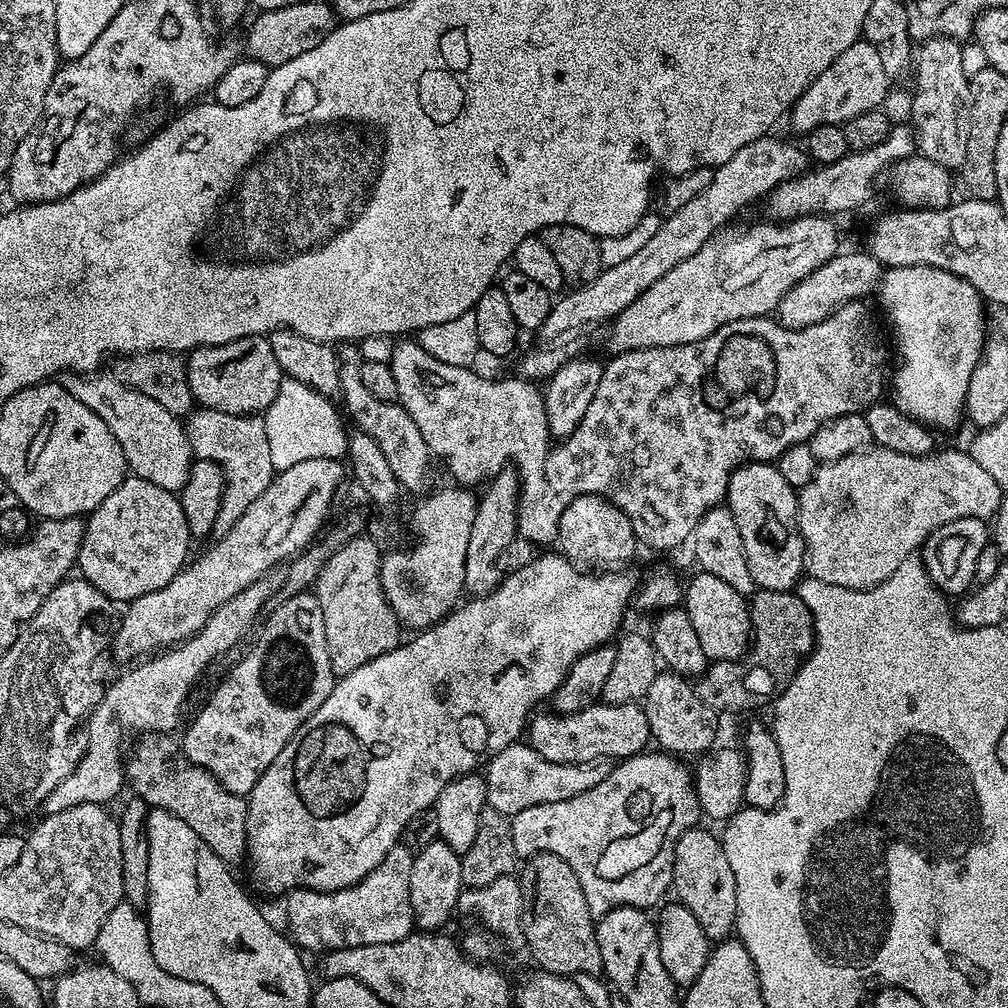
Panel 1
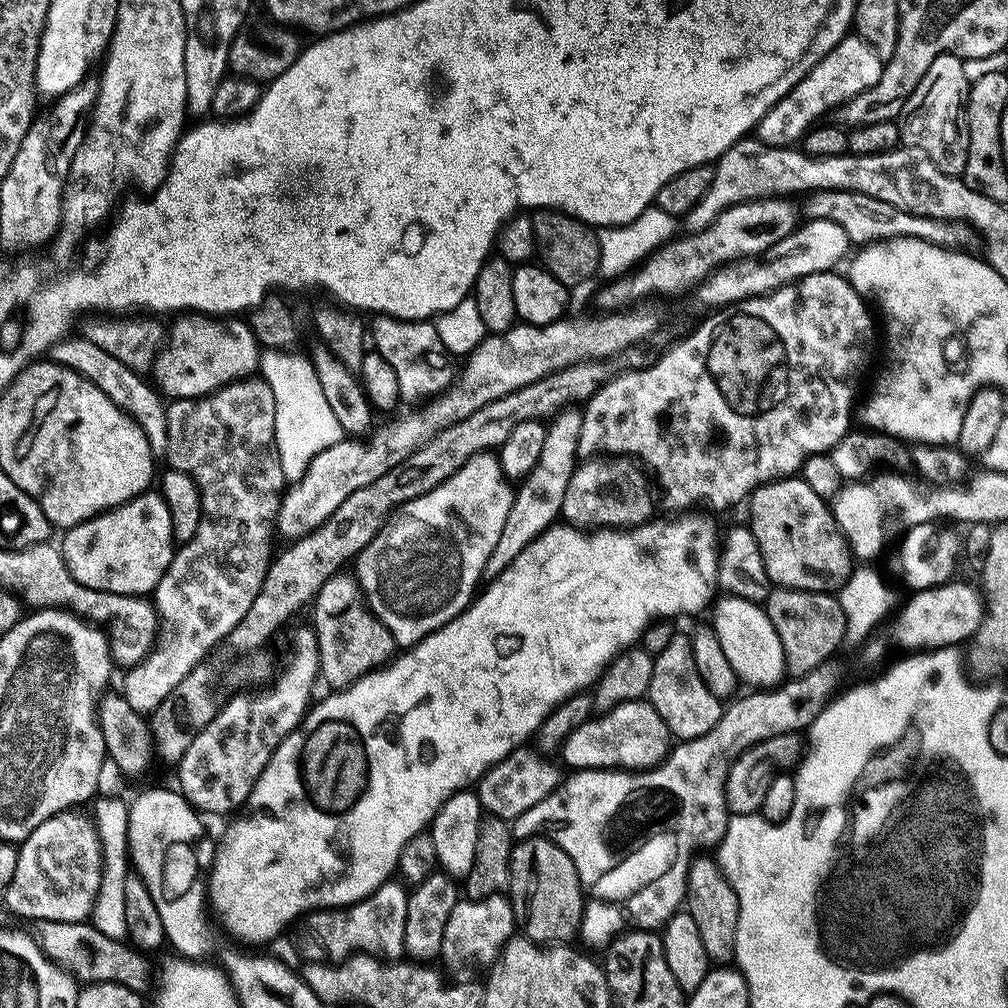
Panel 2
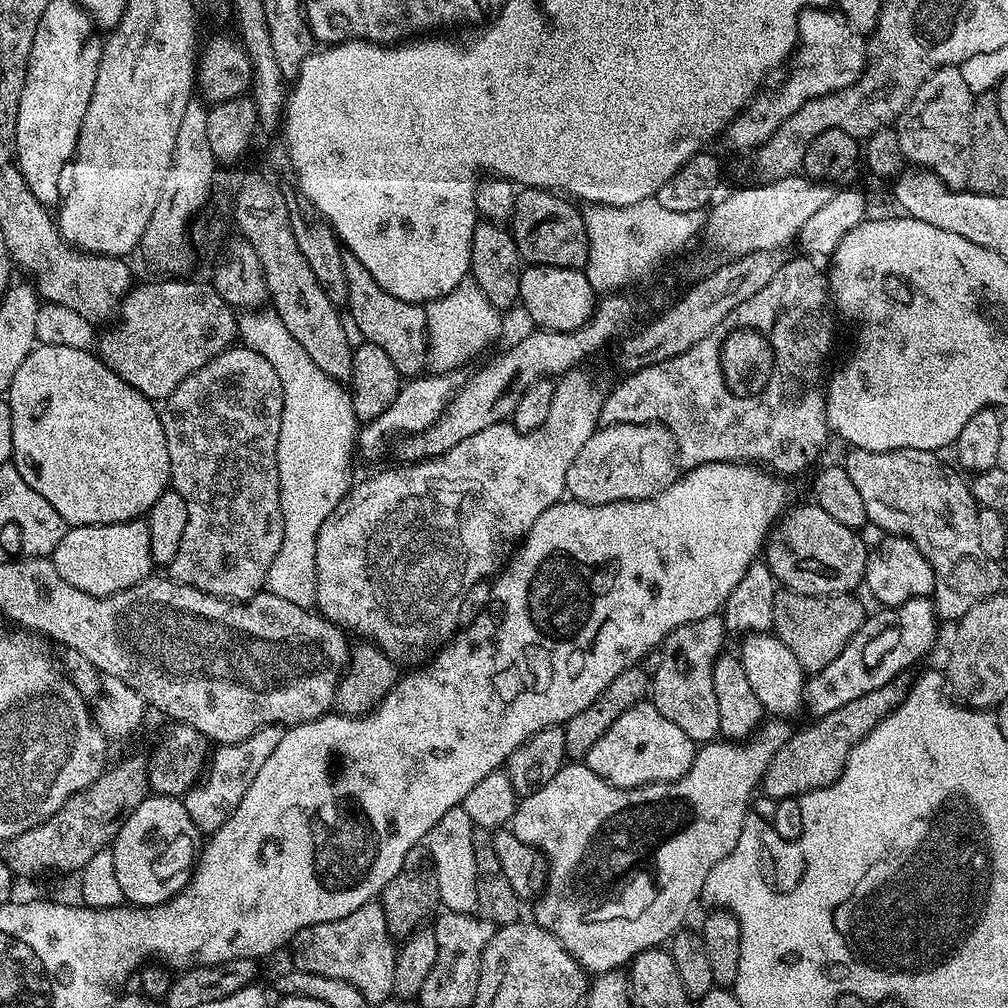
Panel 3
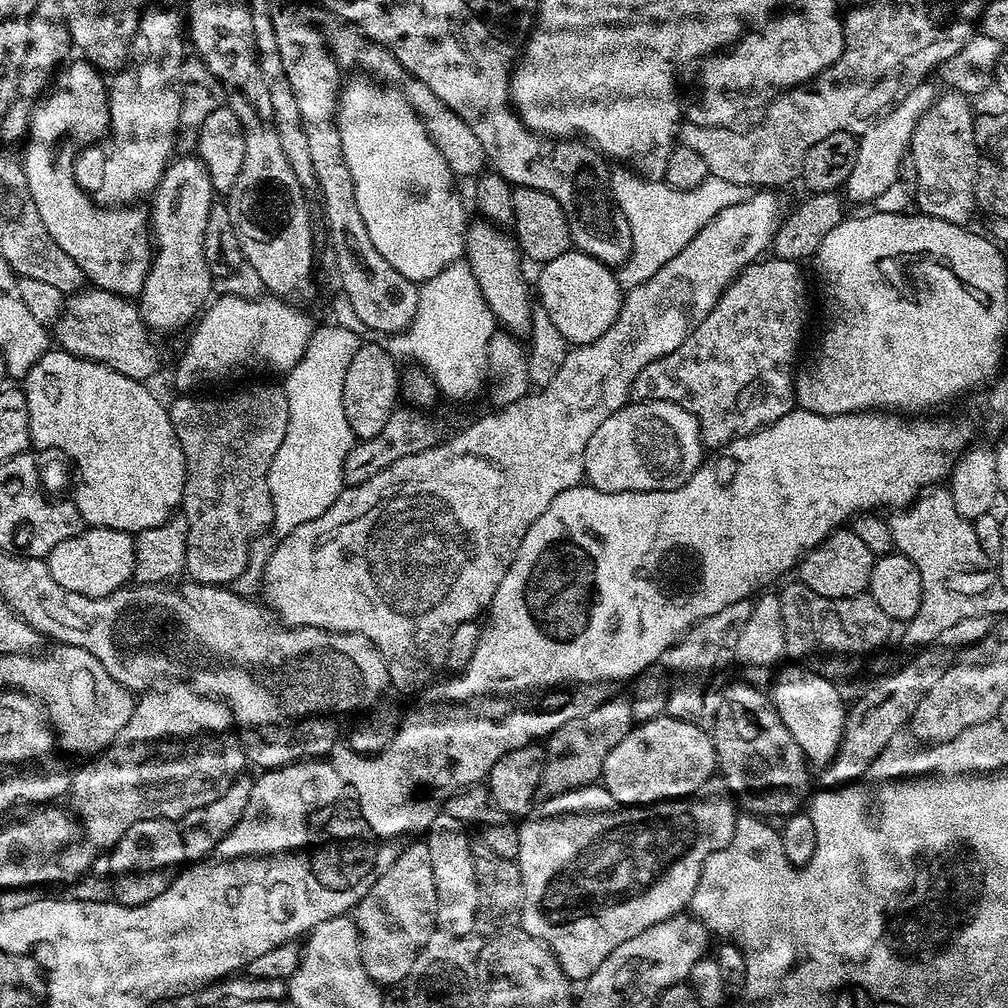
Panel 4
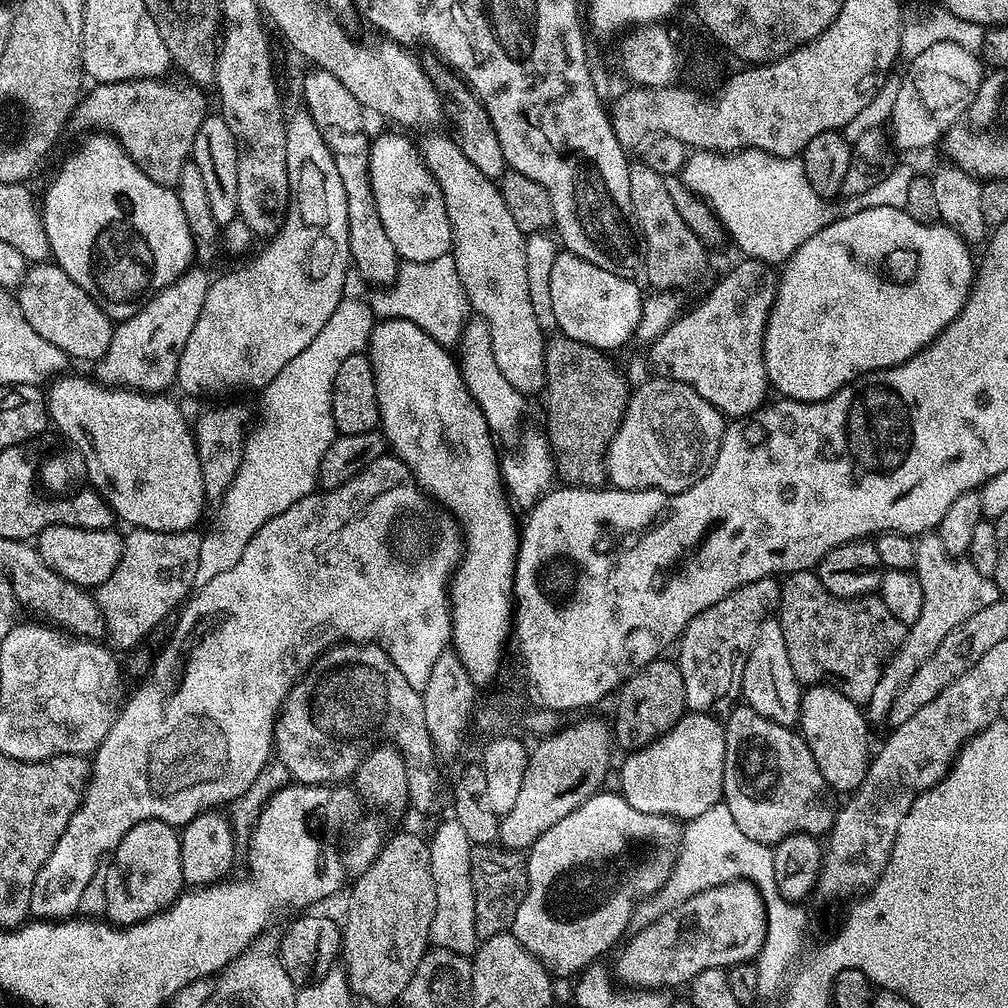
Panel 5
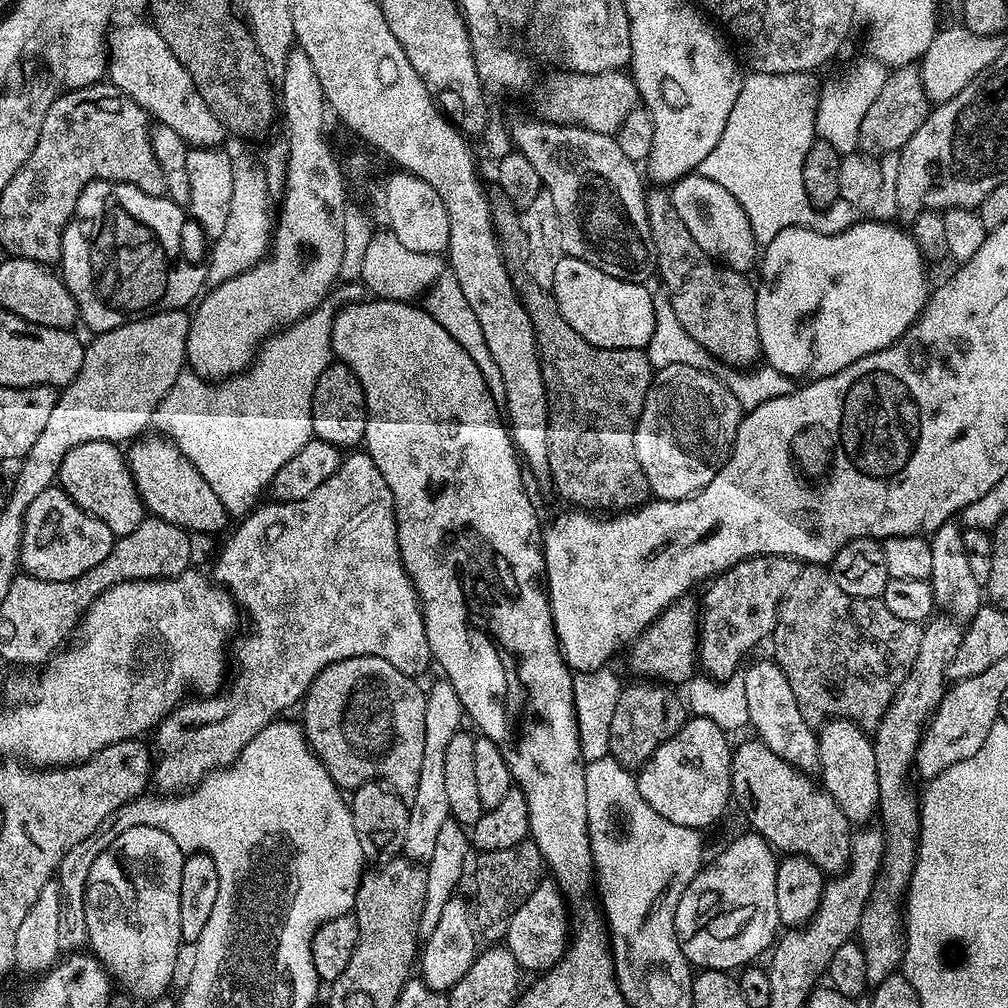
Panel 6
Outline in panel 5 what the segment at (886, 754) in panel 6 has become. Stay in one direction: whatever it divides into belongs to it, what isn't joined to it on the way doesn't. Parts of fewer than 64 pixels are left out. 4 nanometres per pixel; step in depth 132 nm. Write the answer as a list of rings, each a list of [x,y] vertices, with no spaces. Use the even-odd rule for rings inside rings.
[[[925,534],[915,541],[918,582],[922,582],[922,614],[913,624],[907,625],[900,649],[885,664],[878,683],[874,685],[874,694],[870,694],[866,705],[866,716],[873,725],[884,724],[892,703],[898,698],[902,686],[910,682],[914,670],[938,650],[938,645],[950,630],[962,626],[966,618],[978,614],[986,606],[1002,599],[1000,587],[991,576],[983,576],[971,565],[967,558],[957,558],[942,546],[939,535]],[[876,723],[876,724],[875,724]]]

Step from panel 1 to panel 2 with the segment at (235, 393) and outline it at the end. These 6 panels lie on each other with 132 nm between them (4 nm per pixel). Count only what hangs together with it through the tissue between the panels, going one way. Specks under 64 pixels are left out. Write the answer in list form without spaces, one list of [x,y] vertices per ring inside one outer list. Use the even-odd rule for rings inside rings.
[[[180,314],[173,320],[176,321],[173,322],[172,328],[170,324],[164,347],[156,355],[150,369],[155,387],[165,397],[172,400],[192,400],[196,396],[208,396],[222,386],[231,384],[233,380],[251,377],[259,369],[262,348],[256,343],[256,336],[247,323],[228,325],[224,321],[227,319],[217,318],[212,314]]]

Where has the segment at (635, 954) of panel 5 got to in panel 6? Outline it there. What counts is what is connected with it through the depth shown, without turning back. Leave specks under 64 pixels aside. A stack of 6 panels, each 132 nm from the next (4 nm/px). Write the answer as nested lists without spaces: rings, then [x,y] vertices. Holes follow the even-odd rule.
[[[747,834],[748,836],[740,836],[737,840],[732,840],[728,844],[728,849],[717,858],[716,861],[705,863],[701,868],[700,873],[690,882],[690,886],[682,894],[682,898],[676,907],[676,943],[678,952],[681,957],[688,956],[688,960],[692,964],[697,964],[697,969],[703,970],[706,968],[718,968],[721,970],[740,970],[745,966],[751,965],[755,956],[760,956],[769,951],[773,947],[774,941],[777,939],[778,931],[781,927],[780,919],[778,918],[778,890],[776,889],[776,866],[778,863],[777,853],[774,851],[771,844],[762,839],[761,836],[755,834]]]

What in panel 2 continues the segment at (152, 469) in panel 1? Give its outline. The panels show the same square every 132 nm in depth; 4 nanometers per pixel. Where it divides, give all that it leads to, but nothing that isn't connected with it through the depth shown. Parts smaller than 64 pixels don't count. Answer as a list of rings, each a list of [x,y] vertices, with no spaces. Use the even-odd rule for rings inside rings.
[[[83,334],[64,336],[63,339],[52,345],[50,356],[55,363],[72,368],[86,377],[87,380],[97,384],[115,404],[136,420],[138,426],[142,426],[153,453],[167,453],[166,414],[168,409],[161,393],[141,373],[130,370],[122,362],[118,362],[118,358],[114,358],[114,354],[106,354],[106,350],[102,350],[102,346],[94,346],[94,342],[90,342]]]

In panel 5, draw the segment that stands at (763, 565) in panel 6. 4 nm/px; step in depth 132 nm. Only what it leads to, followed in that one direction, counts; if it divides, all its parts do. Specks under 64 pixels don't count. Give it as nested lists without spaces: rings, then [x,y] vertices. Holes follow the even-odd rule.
[[[771,576],[750,582],[722,598],[722,602],[714,602],[714,606],[702,610],[688,623],[678,641],[678,663],[688,712],[715,713],[719,704],[740,692],[748,651],[758,634],[758,626],[779,605],[780,585],[781,581]]]

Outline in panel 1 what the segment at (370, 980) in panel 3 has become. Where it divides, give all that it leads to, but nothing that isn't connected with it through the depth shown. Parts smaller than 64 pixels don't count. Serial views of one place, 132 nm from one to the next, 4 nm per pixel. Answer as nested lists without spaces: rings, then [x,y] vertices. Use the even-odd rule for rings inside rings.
[[[394,847],[366,878],[337,892],[294,888],[287,893],[285,900],[288,901],[284,904],[284,912],[288,915],[287,931],[297,949],[305,953],[323,954],[335,948],[402,942],[402,938],[414,930],[410,910],[410,866],[413,855],[406,847]]]

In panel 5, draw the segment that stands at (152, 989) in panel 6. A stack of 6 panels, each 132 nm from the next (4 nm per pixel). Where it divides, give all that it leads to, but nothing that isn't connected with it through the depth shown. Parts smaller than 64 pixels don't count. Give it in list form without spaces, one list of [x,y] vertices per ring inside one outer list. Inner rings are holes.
[[[143,820],[135,824],[122,838],[122,842],[111,853],[112,865],[106,868],[106,910],[104,916],[113,925],[137,924],[154,914],[164,911],[176,901],[185,887],[182,878],[182,858],[180,857],[180,837],[177,829],[161,820]]]

